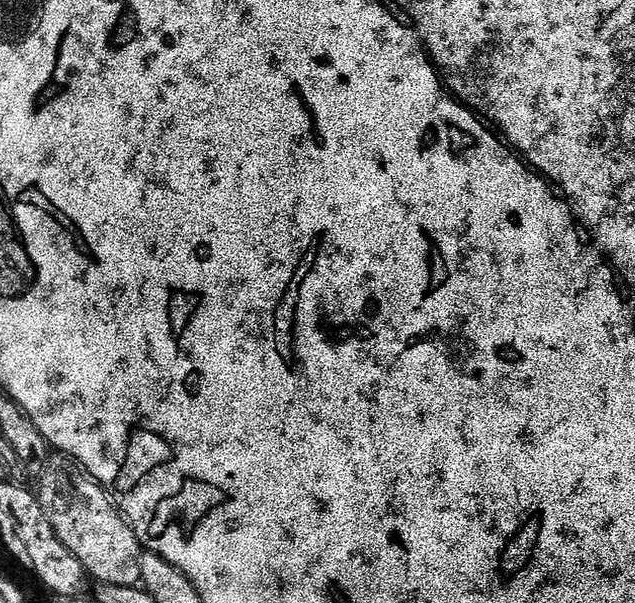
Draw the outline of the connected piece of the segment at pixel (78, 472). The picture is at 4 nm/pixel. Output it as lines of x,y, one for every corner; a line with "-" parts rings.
56,452
39,475
38,497
50,528
78,556
85,575
96,582
119,586
140,586
142,576
142,547
127,518
120,512
111,494
86,472
82,464

